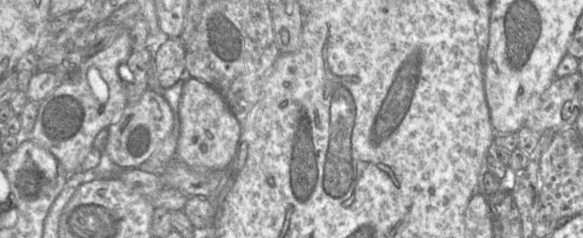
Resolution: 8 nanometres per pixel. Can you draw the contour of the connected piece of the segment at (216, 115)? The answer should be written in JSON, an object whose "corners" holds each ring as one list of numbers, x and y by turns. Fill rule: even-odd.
{"corners":[[187,78,182,88,179,117,180,136,175,160,196,169,226,171,238,155,243,130,221,93,200,79]]}

